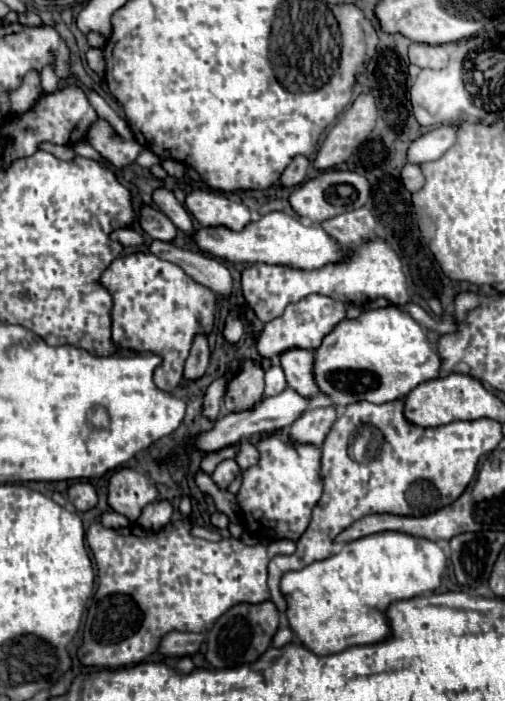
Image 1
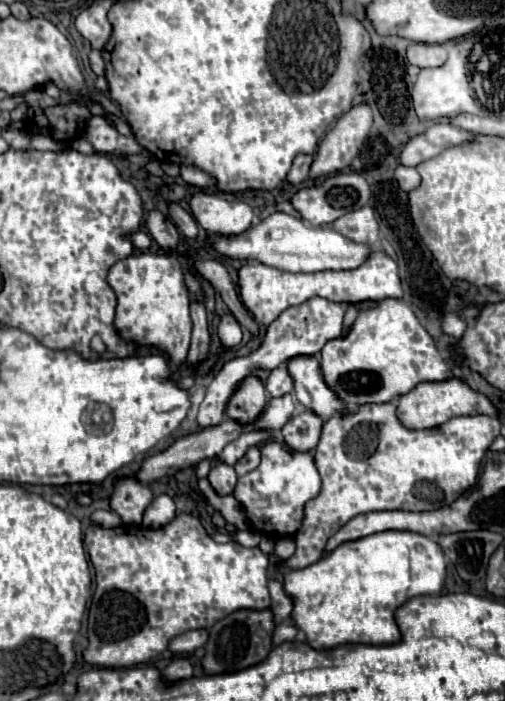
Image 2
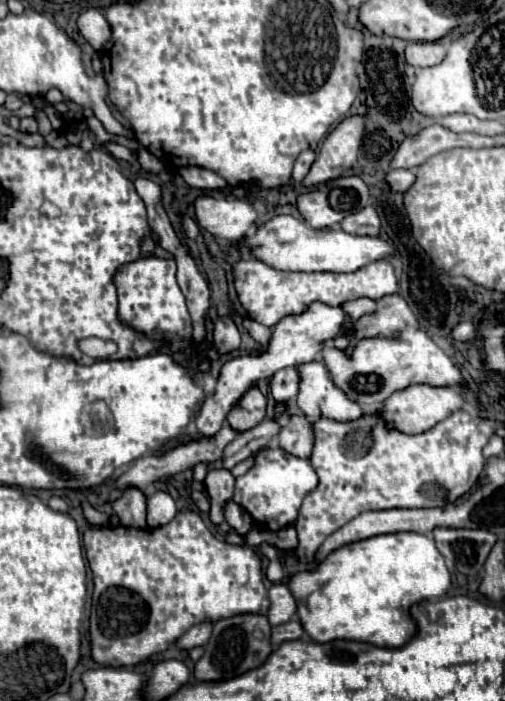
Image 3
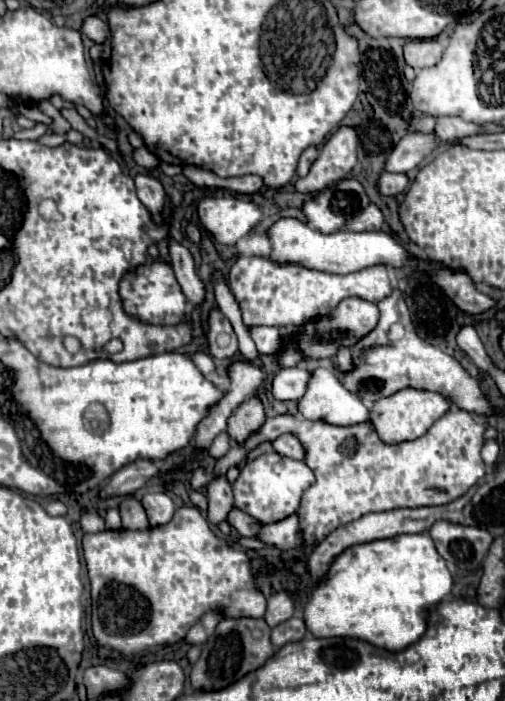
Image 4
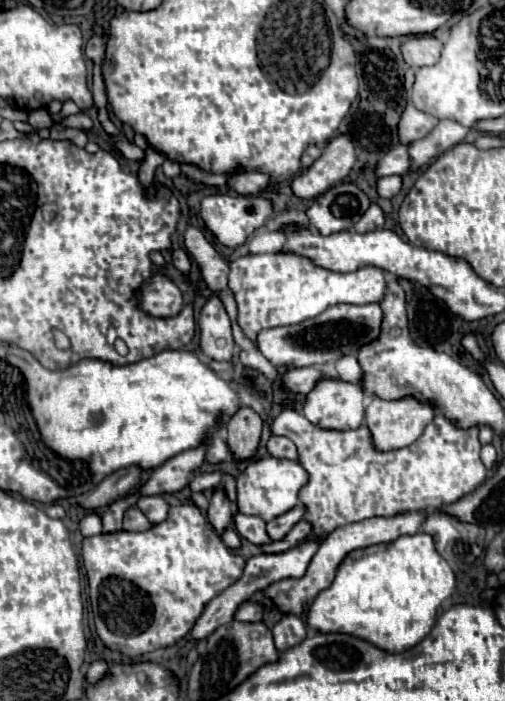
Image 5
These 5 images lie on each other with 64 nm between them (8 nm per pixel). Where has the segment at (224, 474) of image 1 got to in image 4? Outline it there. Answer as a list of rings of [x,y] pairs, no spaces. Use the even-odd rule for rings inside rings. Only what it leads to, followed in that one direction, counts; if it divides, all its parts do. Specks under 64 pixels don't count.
[[[224,476],[208,484],[208,502],[210,502],[208,506],[210,524],[226,522],[230,510],[234,508],[234,500],[232,500],[232,486],[226,482]]]

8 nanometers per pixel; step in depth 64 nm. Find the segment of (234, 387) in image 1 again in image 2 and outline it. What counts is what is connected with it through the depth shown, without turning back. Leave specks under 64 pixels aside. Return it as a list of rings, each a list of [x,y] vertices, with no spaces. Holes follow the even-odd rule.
[[[248,376],[232,394],[226,406],[226,416],[244,426],[258,420],[264,408],[266,408],[264,384],[260,382],[258,376]]]

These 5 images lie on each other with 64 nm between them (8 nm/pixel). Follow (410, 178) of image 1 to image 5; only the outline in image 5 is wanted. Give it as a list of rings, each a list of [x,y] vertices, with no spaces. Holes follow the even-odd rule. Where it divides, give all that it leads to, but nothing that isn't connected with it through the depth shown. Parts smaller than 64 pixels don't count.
[[[388,176],[388,178],[380,178],[378,180],[378,194],[382,198],[392,198],[400,192],[400,186],[402,186],[402,178],[400,176]]]

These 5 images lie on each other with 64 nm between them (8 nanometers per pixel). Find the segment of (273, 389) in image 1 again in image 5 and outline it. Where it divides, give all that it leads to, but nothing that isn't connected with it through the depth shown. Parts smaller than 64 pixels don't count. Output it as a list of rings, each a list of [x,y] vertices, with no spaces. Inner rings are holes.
[[[290,368],[288,374],[282,378],[284,392],[288,394],[308,394],[316,388],[316,384],[328,376],[318,368]]]

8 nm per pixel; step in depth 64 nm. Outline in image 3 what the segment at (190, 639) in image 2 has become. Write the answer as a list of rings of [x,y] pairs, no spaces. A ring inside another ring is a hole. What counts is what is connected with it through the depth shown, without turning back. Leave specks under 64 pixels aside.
[[[202,622],[202,624],[196,624],[192,626],[182,638],[178,638],[178,648],[184,648],[184,650],[190,650],[194,646],[204,646],[208,642],[212,634],[212,622]]]

